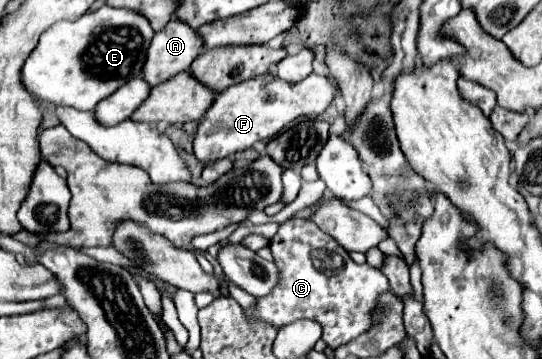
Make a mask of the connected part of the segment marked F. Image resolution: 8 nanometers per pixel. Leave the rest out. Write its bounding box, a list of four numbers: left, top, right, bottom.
[194,50,340,162]

